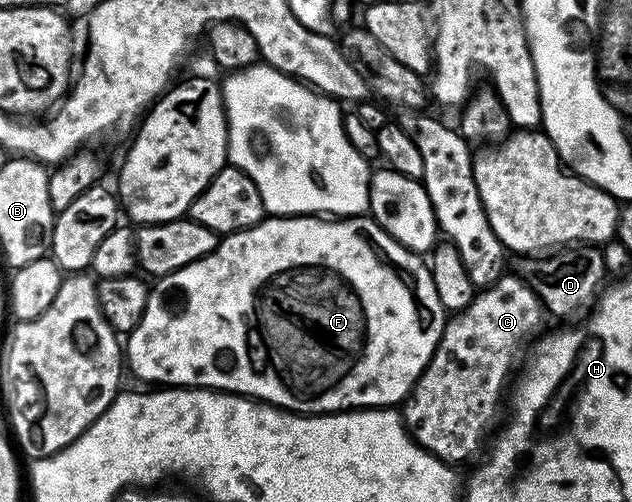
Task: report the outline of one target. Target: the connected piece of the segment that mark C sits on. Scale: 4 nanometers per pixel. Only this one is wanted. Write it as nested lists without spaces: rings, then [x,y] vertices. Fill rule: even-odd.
[[[503,273],[495,283],[480,290],[464,311],[446,320],[443,336],[431,358],[433,367],[424,369],[415,382],[419,386],[417,439],[424,448],[433,449],[448,465],[463,463],[478,453],[487,430],[499,415],[507,378],[540,338],[543,319],[543,300],[530,282]]]

